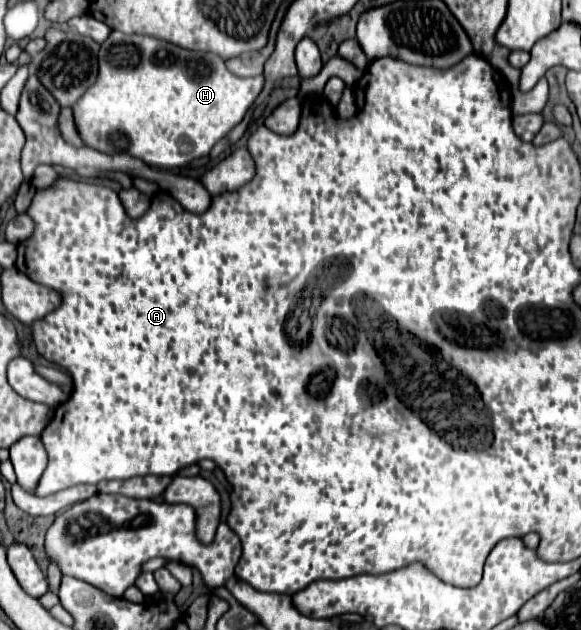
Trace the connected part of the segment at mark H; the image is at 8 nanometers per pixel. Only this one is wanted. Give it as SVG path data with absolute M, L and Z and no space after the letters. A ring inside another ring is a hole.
M110 32L100 44L98 78L72 106L76 130L84 142L104 154L128 152L156 168L180 168L194 158L206 156L246 114L264 84L262 76L240 78L228 72L224 60L210 52L184 50L166 40L140 34Z

